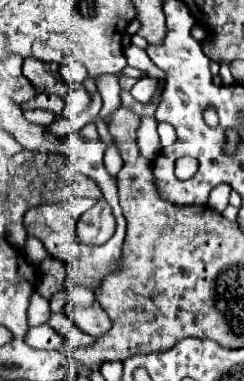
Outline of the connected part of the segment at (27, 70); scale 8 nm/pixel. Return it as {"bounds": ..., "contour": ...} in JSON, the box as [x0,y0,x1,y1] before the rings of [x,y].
{"bounds":[23,57,83,97],"contour":[[[33,57],[25,59],[25,63],[23,63],[23,75],[31,81],[31,85],[37,91],[57,93],[61,97],[67,97],[73,89],[83,89],[83,85],[63,83],[59,69],[61,67],[57,63],[45,63],[45,61],[39,61],[39,59],[33,59]]]}

